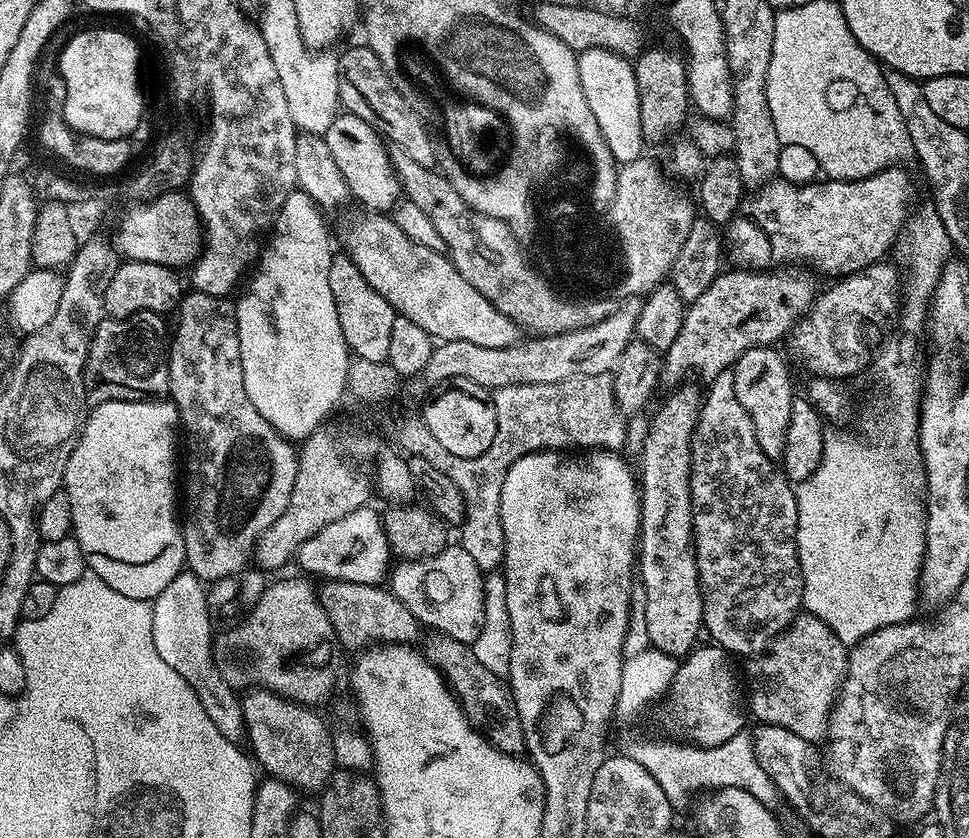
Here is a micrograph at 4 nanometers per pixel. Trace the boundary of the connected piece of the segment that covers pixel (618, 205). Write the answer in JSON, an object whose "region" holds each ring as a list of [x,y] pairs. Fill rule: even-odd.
{"region":[[[648,159],[632,161],[617,171],[616,193],[606,212],[607,219],[612,219],[610,228],[622,257],[623,275],[618,284],[632,298],[647,296],[669,279],[682,244],[686,242],[686,234],[690,234],[692,223],[698,219],[697,205],[679,196],[664,181],[659,166]]]}

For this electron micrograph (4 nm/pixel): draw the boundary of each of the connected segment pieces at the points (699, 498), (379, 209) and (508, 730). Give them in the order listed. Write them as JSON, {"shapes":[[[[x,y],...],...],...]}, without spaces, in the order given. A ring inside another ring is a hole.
{"shapes":[[[[734,371],[718,374],[707,385],[700,405],[700,417],[692,435],[692,473],[690,474],[690,494],[692,495],[692,539],[696,550],[696,569],[700,575],[700,597],[704,600],[703,631],[710,635],[711,643],[733,657],[748,656],[755,658],[768,651],[773,640],[781,636],[792,624],[792,619],[801,611],[804,603],[804,579],[800,569],[800,559],[796,549],[796,531],[798,530],[798,502],[796,488],[783,471],[762,452],[758,446],[758,434],[754,434],[754,422],[750,422],[750,414],[738,402],[738,394],[734,394]]],[[[338,114],[330,123],[330,128],[323,134],[326,146],[330,146],[330,154],[334,154],[334,162],[338,162],[338,170],[342,170],[342,178],[346,178],[349,193],[365,204],[365,209],[376,214],[384,214],[395,209],[402,196],[400,180],[392,165],[390,148],[379,132],[365,120],[351,114]]],[[[437,632],[429,633],[427,636],[422,650],[429,663],[439,669],[445,680],[448,681],[449,688],[455,693],[467,720],[473,727],[481,729],[484,736],[496,748],[504,753],[521,755],[525,751],[524,731],[508,682],[503,677],[491,673],[479,661],[471,645],[458,642],[457,639]]]]}

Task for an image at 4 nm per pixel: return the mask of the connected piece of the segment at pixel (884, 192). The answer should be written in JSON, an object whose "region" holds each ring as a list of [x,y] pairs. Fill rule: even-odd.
{"region":[[[904,166],[885,168],[861,180],[820,178],[811,184],[791,184],[779,178],[771,180],[755,189],[754,194],[749,195],[740,205],[734,219],[726,225],[730,256],[737,260],[737,265],[749,270],[767,269],[771,265],[768,263],[776,259],[784,266],[807,266],[817,273],[825,272],[832,276],[828,278],[849,276],[871,264],[881,263],[887,257],[884,255],[893,251],[913,211],[912,195],[915,192],[916,184]]]}

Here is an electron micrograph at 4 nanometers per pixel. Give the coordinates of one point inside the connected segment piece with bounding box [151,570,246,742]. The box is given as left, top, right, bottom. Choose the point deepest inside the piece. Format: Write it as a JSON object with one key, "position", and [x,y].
{"position":[182,631]}

